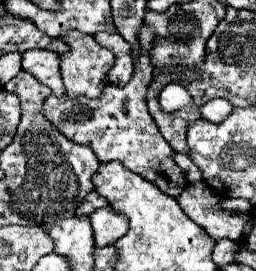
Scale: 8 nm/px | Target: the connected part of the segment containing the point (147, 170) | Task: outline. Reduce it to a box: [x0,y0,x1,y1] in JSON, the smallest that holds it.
[44,24,186,198]

